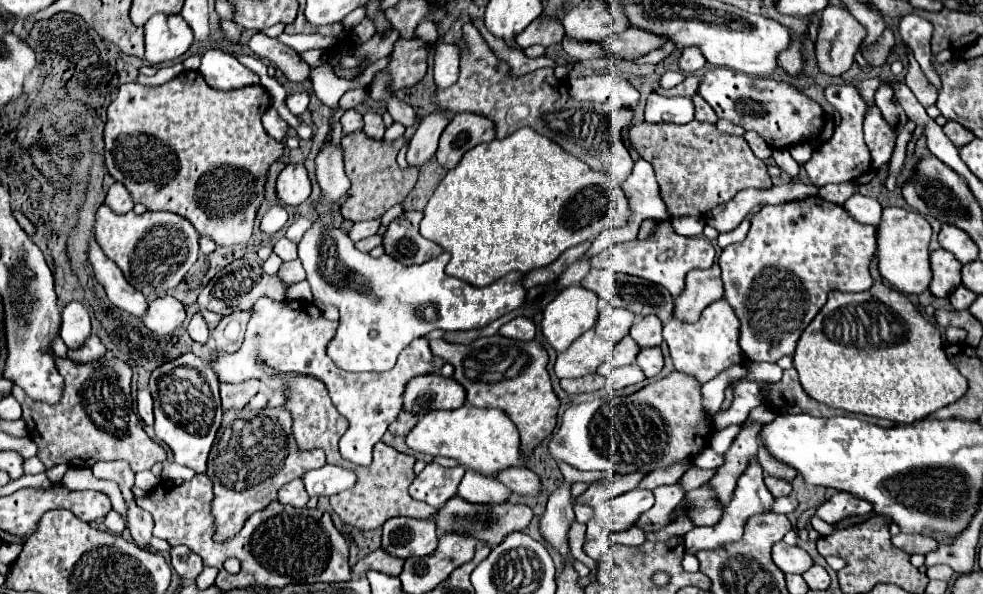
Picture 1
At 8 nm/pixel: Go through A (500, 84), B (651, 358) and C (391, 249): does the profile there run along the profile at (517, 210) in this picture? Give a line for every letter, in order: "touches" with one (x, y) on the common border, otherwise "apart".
A: touches (563, 150)
B: apart
C: touches (425, 237)

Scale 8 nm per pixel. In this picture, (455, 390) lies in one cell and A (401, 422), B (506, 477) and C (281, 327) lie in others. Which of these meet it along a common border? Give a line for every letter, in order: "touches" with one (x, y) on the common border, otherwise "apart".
A: touches (411, 412)
B: apart
C: touches (407, 383)

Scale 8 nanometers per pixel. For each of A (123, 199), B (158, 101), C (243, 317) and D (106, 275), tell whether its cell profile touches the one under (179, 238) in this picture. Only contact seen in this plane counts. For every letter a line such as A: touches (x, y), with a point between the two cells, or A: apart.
A: touches (116, 212)
B: touches (180, 215)
C: apart
D: touches (117, 266)

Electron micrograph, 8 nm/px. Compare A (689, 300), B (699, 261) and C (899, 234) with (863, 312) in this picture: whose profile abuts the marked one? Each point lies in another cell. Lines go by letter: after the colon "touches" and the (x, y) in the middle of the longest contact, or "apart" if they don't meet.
A: apart
B: apart
C: touches (897, 289)

